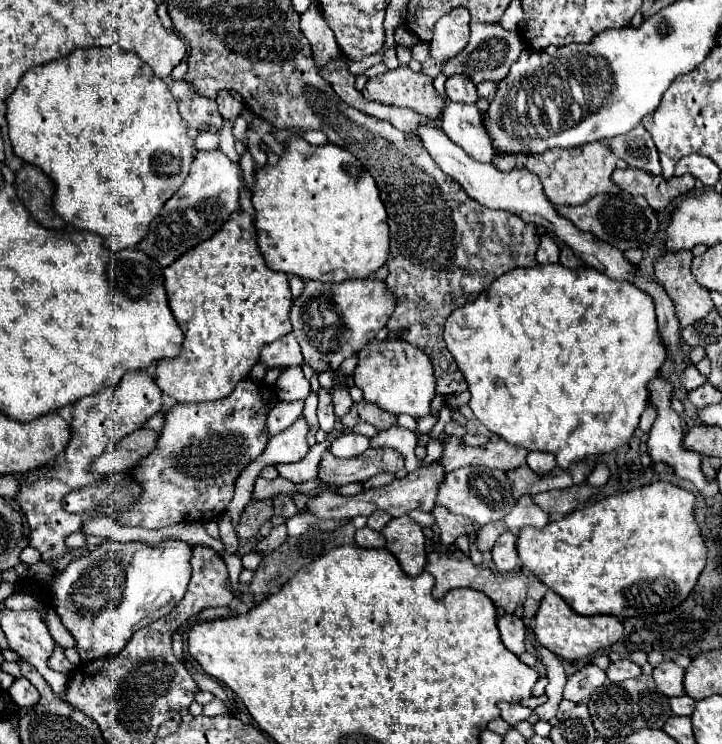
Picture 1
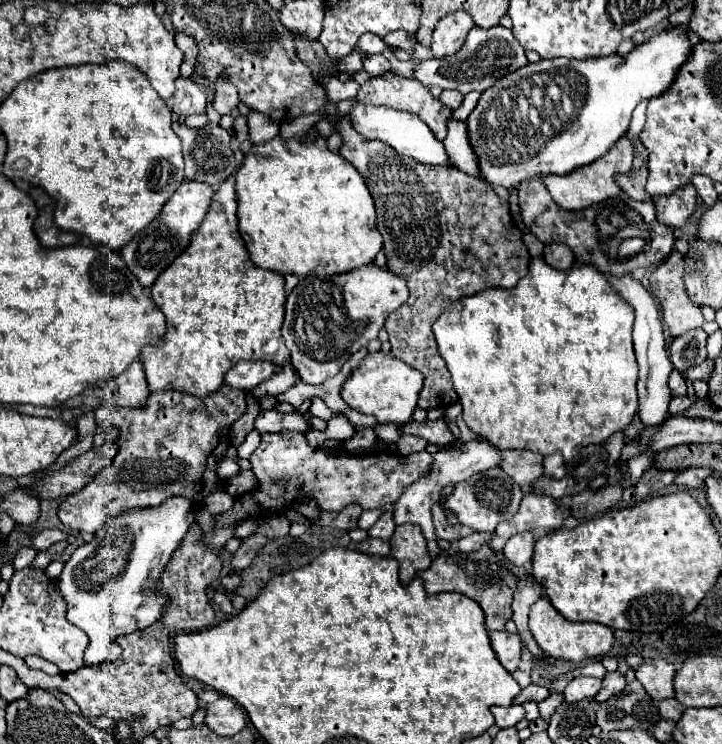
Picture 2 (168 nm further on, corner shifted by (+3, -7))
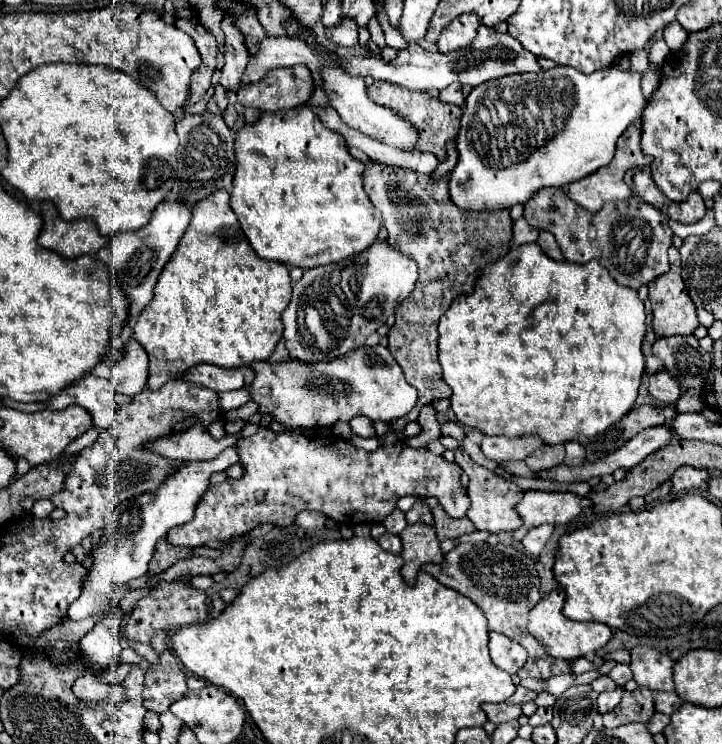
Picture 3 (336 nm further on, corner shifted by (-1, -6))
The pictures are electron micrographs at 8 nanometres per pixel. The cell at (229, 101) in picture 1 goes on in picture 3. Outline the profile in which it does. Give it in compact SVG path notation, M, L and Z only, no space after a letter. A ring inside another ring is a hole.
M224 16L222 22L220 22L220 28L226 36L226 42L224 42L224 48L226 48L226 54L224 54L224 68L222 68L222 78L220 78L220 84L230 90L230 88L238 88L240 84L240 76L244 74L244 68L250 60L250 54L248 54L248 48L244 44L244 36L242 32L238 30L236 22L232 16Z

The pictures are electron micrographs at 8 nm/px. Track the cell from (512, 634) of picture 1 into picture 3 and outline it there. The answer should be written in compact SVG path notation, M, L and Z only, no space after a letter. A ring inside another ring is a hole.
M490 632L490 658L498 668L508 674L516 674L526 662L526 652L508 636Z

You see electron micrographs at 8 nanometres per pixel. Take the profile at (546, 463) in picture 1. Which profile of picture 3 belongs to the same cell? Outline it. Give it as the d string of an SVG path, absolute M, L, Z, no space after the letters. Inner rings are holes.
M566 442L566 458L564 458L564 464L568 466L580 466L584 460L586 460L586 452L584 452L584 446L578 444L578 442Z

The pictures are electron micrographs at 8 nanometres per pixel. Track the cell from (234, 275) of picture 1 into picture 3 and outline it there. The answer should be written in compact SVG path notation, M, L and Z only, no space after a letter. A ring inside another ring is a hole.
M226 190L214 192L200 200L192 208L192 220L172 254L166 262L158 284L154 286L154 298L142 310L134 324L134 340L138 340L150 358L148 388L158 390L172 378L182 376L188 368L208 362L214 366L248 366L254 360L268 360L276 344L282 338L282 312L288 308L292 298L292 280L288 266L282 262L266 262L248 244L242 234L238 220L230 208L230 194Z

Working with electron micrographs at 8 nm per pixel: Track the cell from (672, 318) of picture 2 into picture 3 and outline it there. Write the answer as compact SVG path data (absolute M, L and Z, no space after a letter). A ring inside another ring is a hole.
M674 246L668 248L668 260L670 260L670 270L664 276L660 276L658 280L654 280L652 284L648 284L648 298L652 304L652 328L654 328L656 336L686 336L686 334L692 334L698 326L696 306L692 304L688 290L682 282L680 254Z

